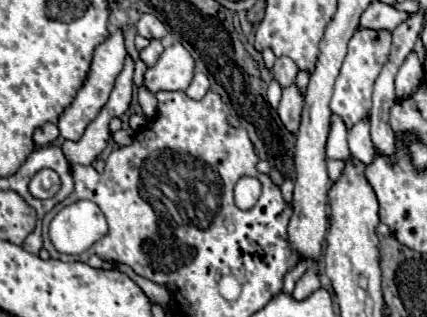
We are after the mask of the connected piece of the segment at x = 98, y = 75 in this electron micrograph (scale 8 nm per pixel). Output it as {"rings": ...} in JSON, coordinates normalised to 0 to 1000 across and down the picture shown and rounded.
{"rings":[[[267,95],[253,126],[244,126],[225,158],[220,158],[220,177],[215,177],[215,196],[211,196],[211,227],[206,227],[206,246],[201,259],[192,265],[192,278],[183,284],[173,322],[150,347],[150,366],[141,366],[136,379],[136,404],[141,404],[141,429],[155,435],[155,442],[169,442],[169,448],[183,448],[201,410],[201,397],[230,366],[234,341],[248,328],[262,278],[267,278],[267,252],[272,240],[286,227],[290,215],[290,183],[295,183],[295,145],[290,145],[290,101],[286,95]]]}

